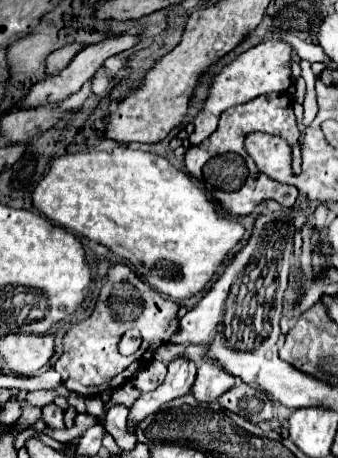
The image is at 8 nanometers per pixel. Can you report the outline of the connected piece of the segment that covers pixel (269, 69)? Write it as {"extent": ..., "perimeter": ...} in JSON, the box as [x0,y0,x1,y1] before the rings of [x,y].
{"extent":[190,40,292,144],"perimeter":[[[268,40],[262,42],[258,46],[252,46],[250,50],[242,52],[240,56],[236,56],[234,60],[230,60],[228,64],[224,64],[212,78],[210,78],[210,88],[208,88],[208,98],[204,100],[202,110],[194,116],[194,132],[190,134],[190,144],[200,144],[204,138],[208,138],[216,126],[218,126],[218,118],[226,108],[244,104],[256,96],[268,94],[268,92],[284,92],[290,82],[292,82],[292,74],[290,74],[290,54],[292,48],[286,42],[280,40]]]}

